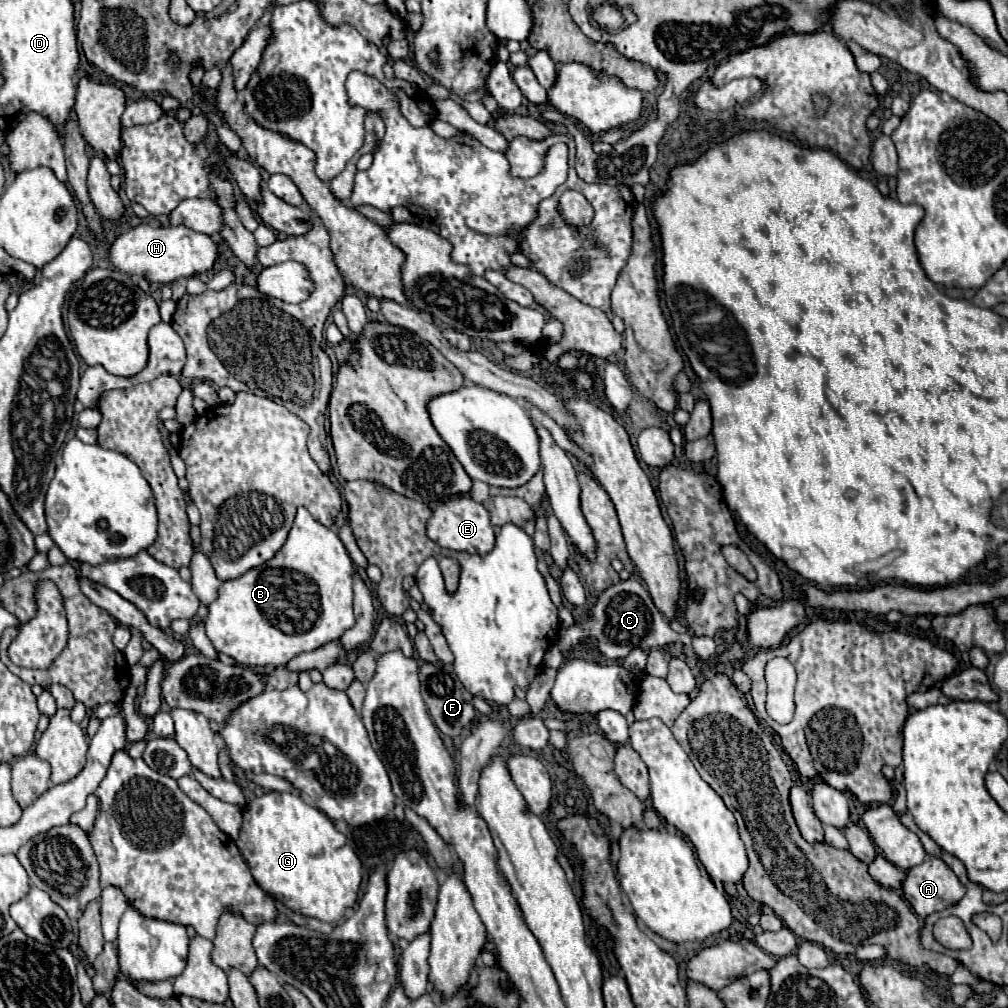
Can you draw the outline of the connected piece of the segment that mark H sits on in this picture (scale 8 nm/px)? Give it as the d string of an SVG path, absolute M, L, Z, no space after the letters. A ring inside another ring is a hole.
M139 224L129 232L121 234L111 250L109 260L113 266L127 274L141 274L149 282L171 284L179 278L191 278L209 272L219 262L219 244L201 232L195 232L183 224L179 226L149 226Z

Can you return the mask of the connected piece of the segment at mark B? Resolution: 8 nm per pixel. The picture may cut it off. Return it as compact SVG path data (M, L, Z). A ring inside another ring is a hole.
M297 508L293 528L283 548L265 564L251 568L235 580L227 580L219 588L219 598L209 606L205 630L217 652L237 660L241 666L279 668L301 652L315 650L325 642L337 640L345 630L353 628L353 562L339 540L327 526L319 524L307 508Z

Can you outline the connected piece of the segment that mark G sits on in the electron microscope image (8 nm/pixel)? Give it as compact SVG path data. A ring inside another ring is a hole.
M265 792L243 810L243 824L235 840L255 882L291 910L321 922L337 922L357 900L361 861L347 848L347 838L333 826L325 812L309 806L291 792ZM343 878L343 880L319 880Z

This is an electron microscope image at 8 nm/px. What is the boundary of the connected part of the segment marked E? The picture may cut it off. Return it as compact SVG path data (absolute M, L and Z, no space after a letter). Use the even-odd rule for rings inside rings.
M467 494L453 496L451 500L447 500L445 504L435 508L433 516L427 522L427 536L441 548L463 550L469 554L487 554L495 546L495 534L493 534L493 526L489 522L489 512L485 510L483 504L475 502Z

